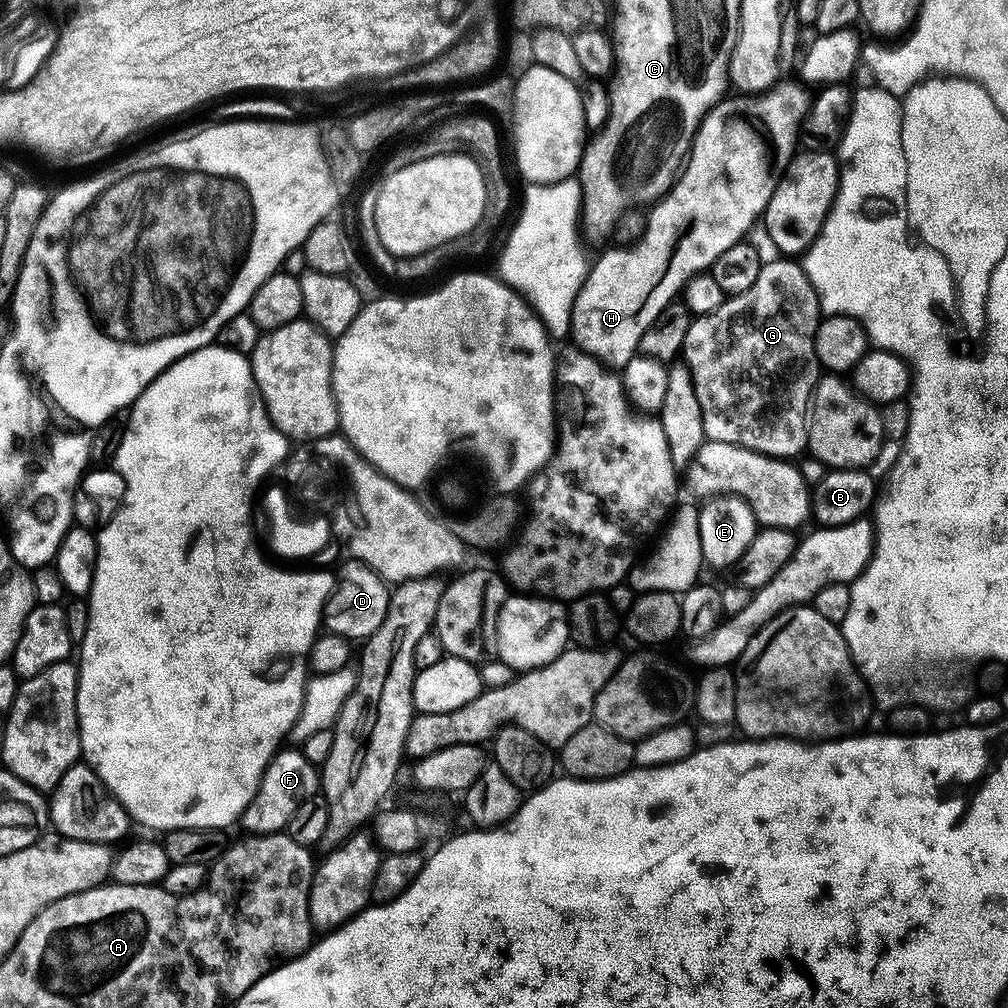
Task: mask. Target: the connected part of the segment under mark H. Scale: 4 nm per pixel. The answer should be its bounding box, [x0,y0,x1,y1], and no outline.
[570,82,810,370]

